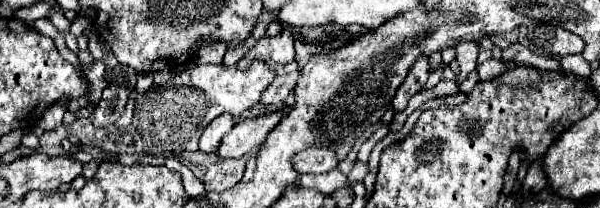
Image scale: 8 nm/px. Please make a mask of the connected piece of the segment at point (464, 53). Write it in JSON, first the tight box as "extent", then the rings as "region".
{"extent":[455,41,479,81],"region":[[[463,41],[463,43],[459,43],[455,47],[455,51],[457,51],[457,63],[461,67],[461,73],[459,73],[457,81],[463,81],[477,67],[477,51],[479,51],[479,45],[475,41]]]}

